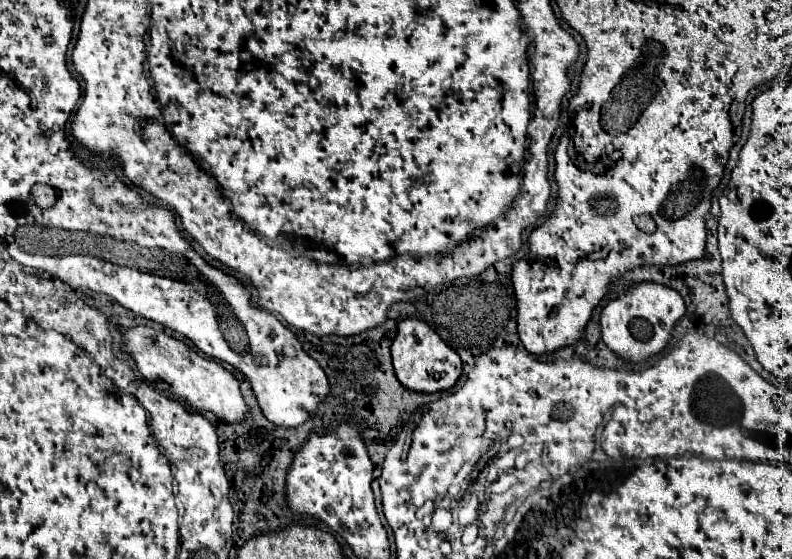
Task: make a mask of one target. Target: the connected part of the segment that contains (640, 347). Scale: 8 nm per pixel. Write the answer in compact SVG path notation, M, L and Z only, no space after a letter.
M639 281L639 283L633 283L627 289L627 293L609 301L603 307L601 335L607 347L617 355L631 361L643 361L659 353L667 345L671 329L681 319L683 313L685 313L685 303L675 289L665 287L661 283Z

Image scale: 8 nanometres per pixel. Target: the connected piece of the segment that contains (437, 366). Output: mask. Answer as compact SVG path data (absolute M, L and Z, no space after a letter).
M399 319L397 321L397 335L391 345L393 367L397 379L403 387L421 393L435 393L443 389L451 389L459 375L461 375L461 357L427 325L423 319Z

